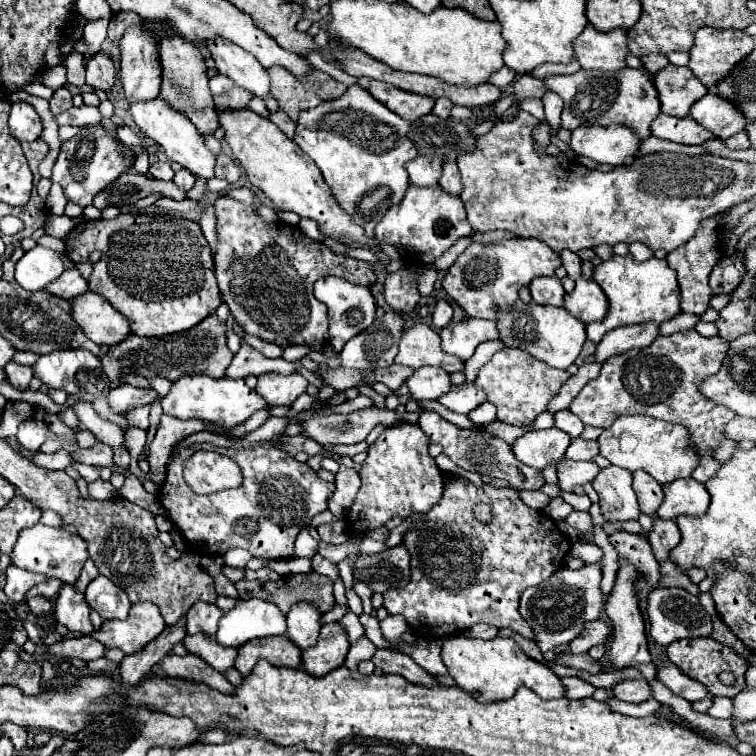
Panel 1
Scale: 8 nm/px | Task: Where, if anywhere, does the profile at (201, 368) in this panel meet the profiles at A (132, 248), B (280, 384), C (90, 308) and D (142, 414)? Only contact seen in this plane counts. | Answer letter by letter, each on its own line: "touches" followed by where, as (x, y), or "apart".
A: touches (175, 332)
B: apart
C: touches (118, 342)
D: apart

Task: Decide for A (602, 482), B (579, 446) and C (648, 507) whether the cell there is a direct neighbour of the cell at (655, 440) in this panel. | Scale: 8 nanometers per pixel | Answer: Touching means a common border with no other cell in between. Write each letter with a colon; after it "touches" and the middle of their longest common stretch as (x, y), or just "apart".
A: touches (622, 467)
B: touches (598, 446)
C: touches (649, 475)

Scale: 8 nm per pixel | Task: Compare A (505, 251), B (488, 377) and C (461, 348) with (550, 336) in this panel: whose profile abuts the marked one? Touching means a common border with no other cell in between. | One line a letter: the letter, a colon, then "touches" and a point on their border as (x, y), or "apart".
A: touches (506, 311)
B: touches (537, 358)
C: touches (497, 330)

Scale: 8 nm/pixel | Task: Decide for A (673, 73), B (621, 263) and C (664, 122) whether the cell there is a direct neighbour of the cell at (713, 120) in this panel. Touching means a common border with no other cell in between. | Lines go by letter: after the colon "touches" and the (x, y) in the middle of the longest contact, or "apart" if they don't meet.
A: touches (696, 101)
B: apart
C: touches (702, 125)

